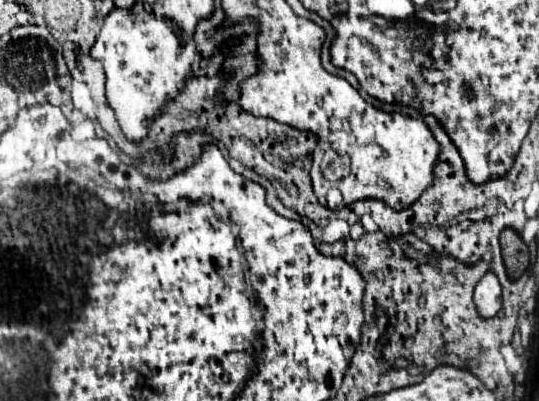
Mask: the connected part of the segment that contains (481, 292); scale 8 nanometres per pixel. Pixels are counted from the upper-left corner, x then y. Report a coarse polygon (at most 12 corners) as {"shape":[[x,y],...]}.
{"shape":[[495,273],[475,285],[473,303],[481,319],[501,309],[501,285]]}

